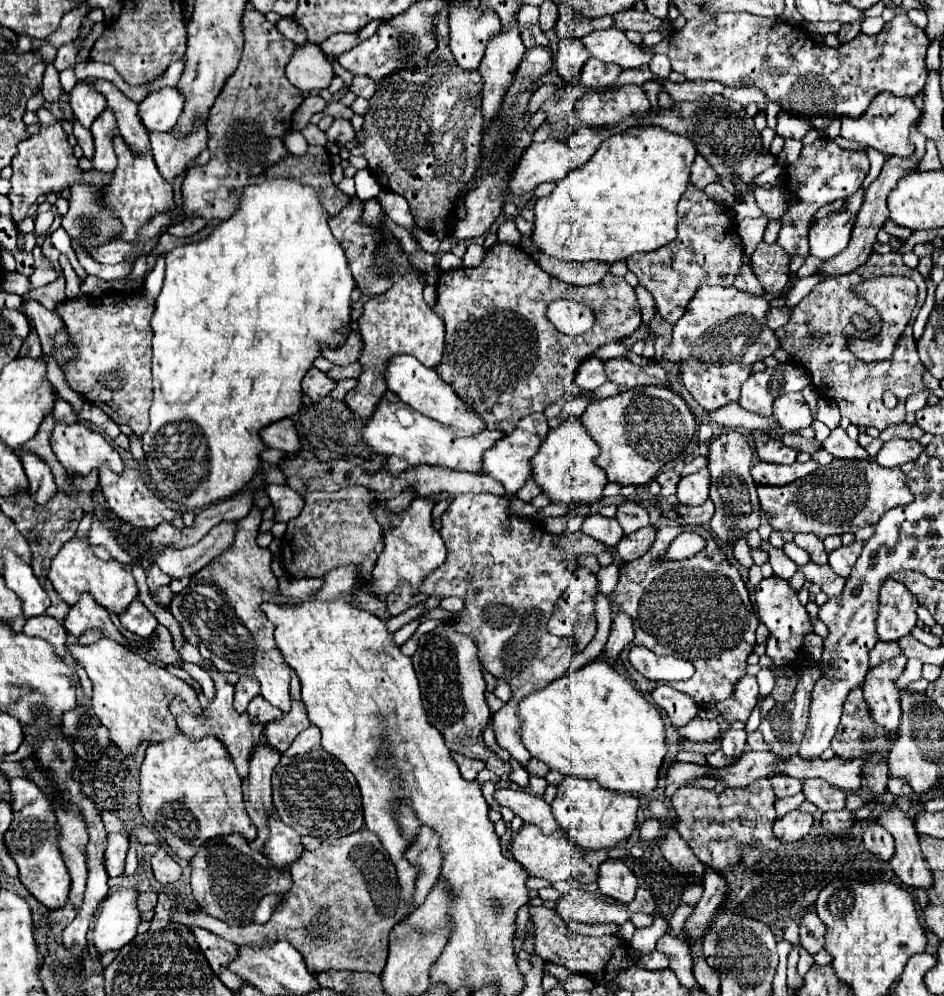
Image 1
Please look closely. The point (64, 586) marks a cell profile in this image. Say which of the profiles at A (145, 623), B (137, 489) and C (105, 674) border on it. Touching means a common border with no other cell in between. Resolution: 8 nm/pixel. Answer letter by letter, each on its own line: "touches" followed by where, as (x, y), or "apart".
A: touches (128, 605)
B: apart
C: apart

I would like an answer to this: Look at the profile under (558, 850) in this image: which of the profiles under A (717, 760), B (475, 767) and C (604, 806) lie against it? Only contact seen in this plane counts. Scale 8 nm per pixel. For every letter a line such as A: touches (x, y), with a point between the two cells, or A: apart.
A: apart
B: apart
C: touches (574, 844)

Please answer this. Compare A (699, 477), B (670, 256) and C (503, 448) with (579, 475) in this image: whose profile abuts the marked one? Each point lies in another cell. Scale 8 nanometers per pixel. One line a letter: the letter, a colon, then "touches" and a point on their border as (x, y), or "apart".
A: apart
B: apart
C: touches (536, 453)

